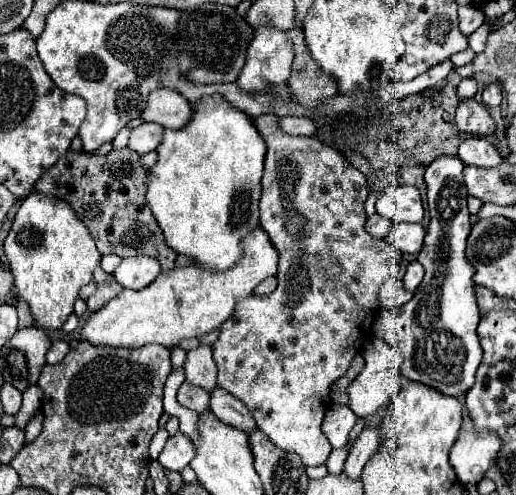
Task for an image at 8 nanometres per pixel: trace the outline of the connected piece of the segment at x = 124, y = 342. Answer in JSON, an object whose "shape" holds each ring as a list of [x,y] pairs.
{"shape":[[[262,228],[252,230],[244,238],[244,256],[228,270],[222,272],[212,272],[204,270],[196,264],[190,264],[186,268],[172,268],[170,272],[160,274],[152,284],[148,284],[142,290],[124,290],[120,296],[110,300],[102,310],[90,314],[82,328],[82,338],[96,344],[96,346],[126,346],[126,348],[140,348],[144,344],[162,344],[166,348],[174,348],[180,340],[184,338],[198,338],[214,328],[220,328],[222,322],[226,322],[234,306],[240,298],[246,298],[252,294],[252,290],[266,278],[274,276],[278,270],[278,252],[272,246],[268,234]]]}

